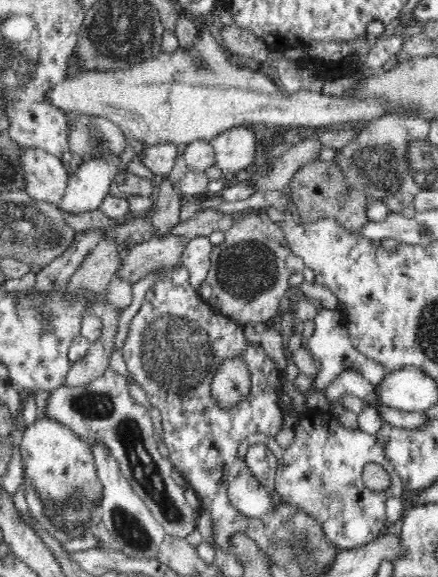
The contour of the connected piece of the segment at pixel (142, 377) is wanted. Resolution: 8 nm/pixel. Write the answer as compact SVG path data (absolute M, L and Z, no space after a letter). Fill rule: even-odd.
M179 266L146 291L143 305L133 317L128 337L121 349L129 374L147 393L150 403L160 409L164 433L161 439L169 450L170 461L183 474L188 485L195 490L201 507L209 511L213 541L219 549L228 551L229 537L247 531L253 518L243 515L238 508L231 505L227 490L227 468L236 459L239 445L247 436L264 434L275 438L283 429L284 418L280 405L280 398L283 395L281 369L269 358L263 347L245 347L243 335L242 325L223 316L221 312L212 310L211 305L199 297L197 290L189 282L189 271L185 266ZM239 355L244 357L251 375L251 392L231 409L221 409L216 405L216 399L211 396L211 381L219 369L219 364L225 359L233 359Z

